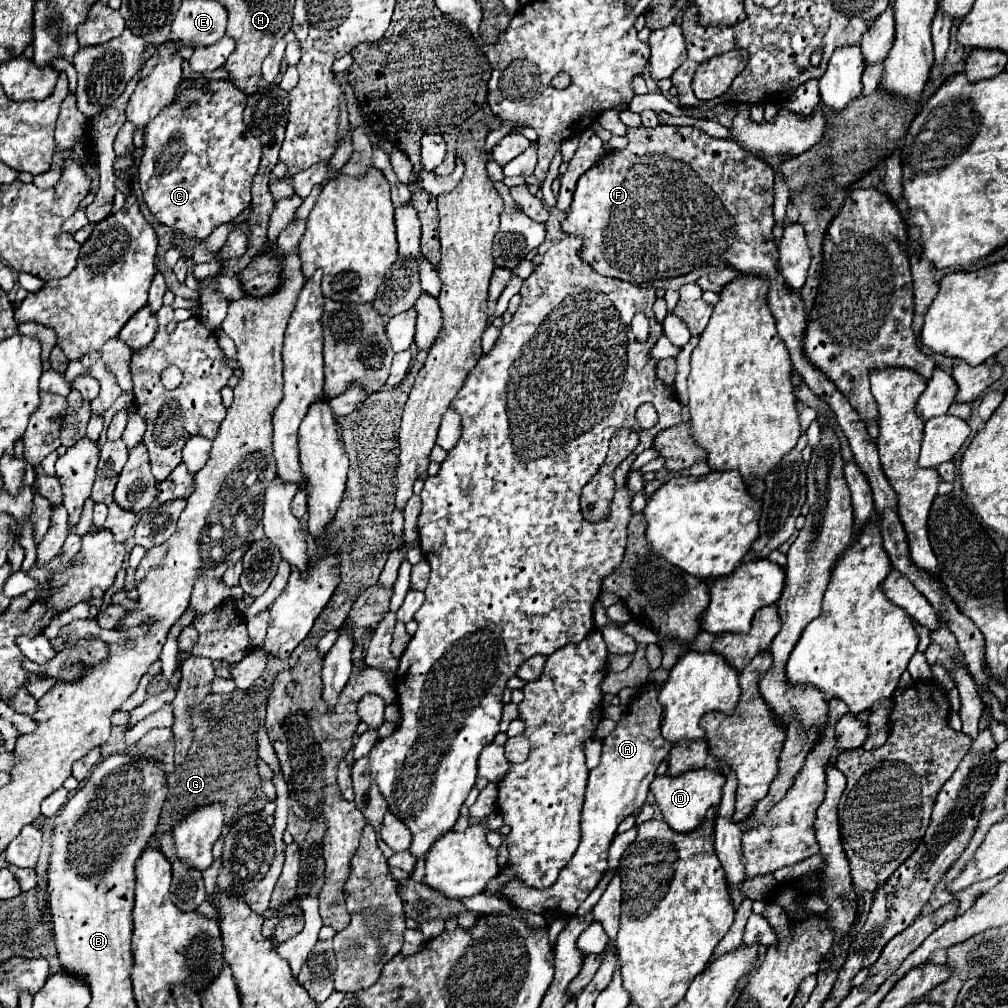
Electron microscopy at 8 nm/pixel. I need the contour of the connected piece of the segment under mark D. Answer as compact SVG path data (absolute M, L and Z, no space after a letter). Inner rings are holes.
M702 768L698 772L690 772L678 778L672 776L658 776L652 780L650 790L656 796L656 802L664 814L664 822L674 830L674 832L690 832L694 828L698 828L704 822L704 816L708 812L708 808L718 808L722 802L722 788L724 788L726 776L718 770L708 770Z

